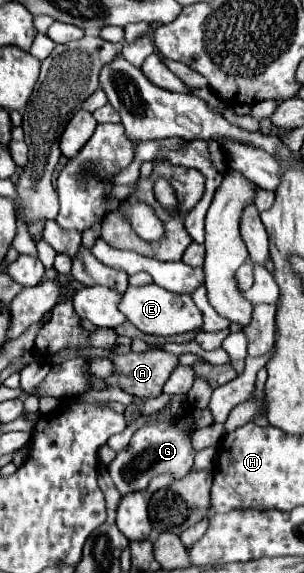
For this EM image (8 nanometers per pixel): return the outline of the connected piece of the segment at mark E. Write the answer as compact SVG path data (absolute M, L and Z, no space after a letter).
M155 283L149 285L141 285L141 287L127 287L127 291L123 293L121 301L119 301L119 311L141 331L141 333L149 333L149 335L179 335L179 333L187 333L191 329L199 329L203 325L203 315L197 309L197 305L193 303L193 299L189 295L179 295L179 293L171 293Z

